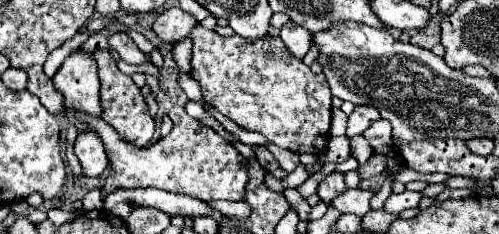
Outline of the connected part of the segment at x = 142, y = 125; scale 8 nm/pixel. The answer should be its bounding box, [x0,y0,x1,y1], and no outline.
[94,50,156,148]

